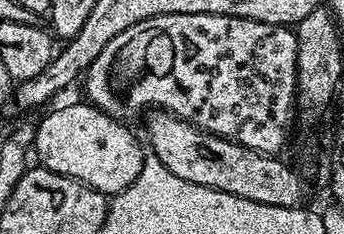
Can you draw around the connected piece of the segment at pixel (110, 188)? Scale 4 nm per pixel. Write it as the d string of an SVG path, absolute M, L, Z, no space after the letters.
M81 102L58 107L55 111L47 110L47 115L37 120L34 139L37 162L47 171L67 175L107 197L119 195L140 177L146 160L144 147L142 151L137 137L123 120L113 119L89 102Z

